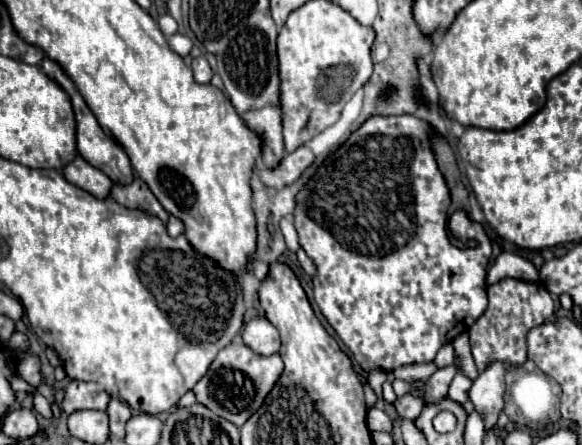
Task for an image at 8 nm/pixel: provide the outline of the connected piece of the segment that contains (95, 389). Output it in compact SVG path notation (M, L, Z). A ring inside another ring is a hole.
M69 381L65 387L65 395L61 401L63 413L73 413L79 409L107 409L105 401L109 403L111 395L107 393L105 399L105 389L97 383L85 383L85 381Z

